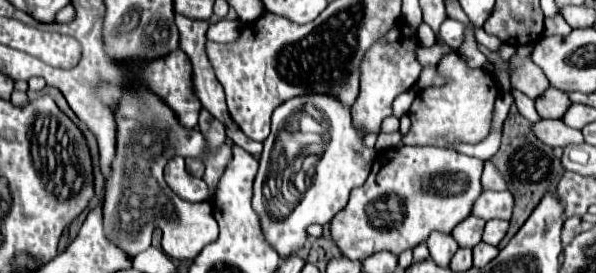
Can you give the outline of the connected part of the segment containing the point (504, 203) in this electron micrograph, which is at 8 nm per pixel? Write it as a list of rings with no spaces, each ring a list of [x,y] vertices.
[[[483,191],[473,205],[473,215],[489,219],[511,219],[513,213],[513,195],[509,191]]]

